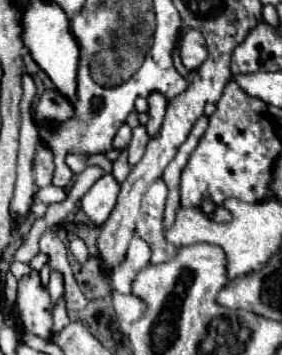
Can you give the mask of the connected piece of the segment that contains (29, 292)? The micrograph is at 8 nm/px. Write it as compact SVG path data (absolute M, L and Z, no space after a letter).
M33 271L19 279L17 313L25 331L41 339L51 339L53 301L49 289L41 283L39 271Z

